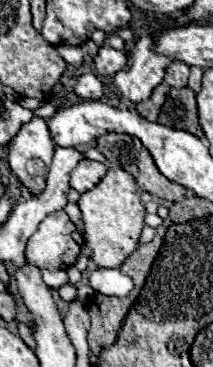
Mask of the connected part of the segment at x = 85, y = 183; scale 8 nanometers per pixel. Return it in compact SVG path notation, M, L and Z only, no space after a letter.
M84 158L84 160L80 160L78 166L74 168L74 172L72 172L72 176L70 176L70 186L72 186L74 190L78 190L80 194L84 194L84 192L92 190L92 188L102 180L102 176L106 174L106 170L108 170L106 164Z

